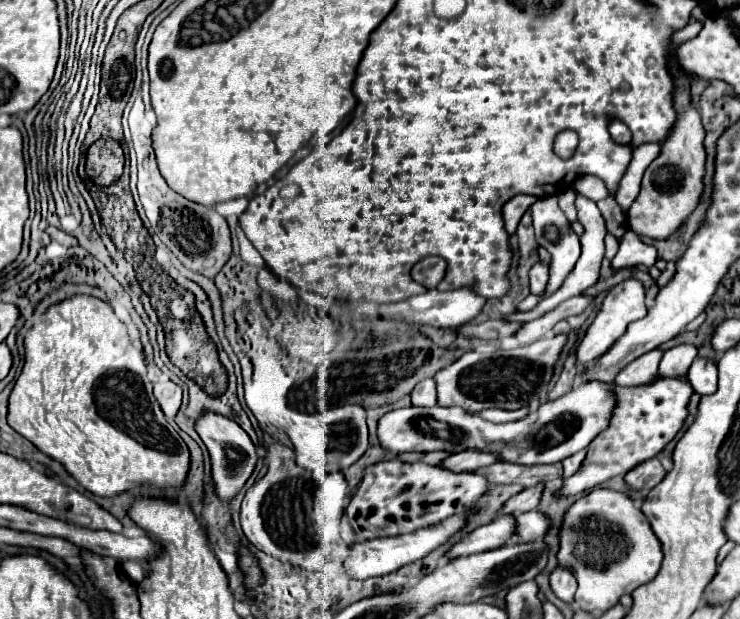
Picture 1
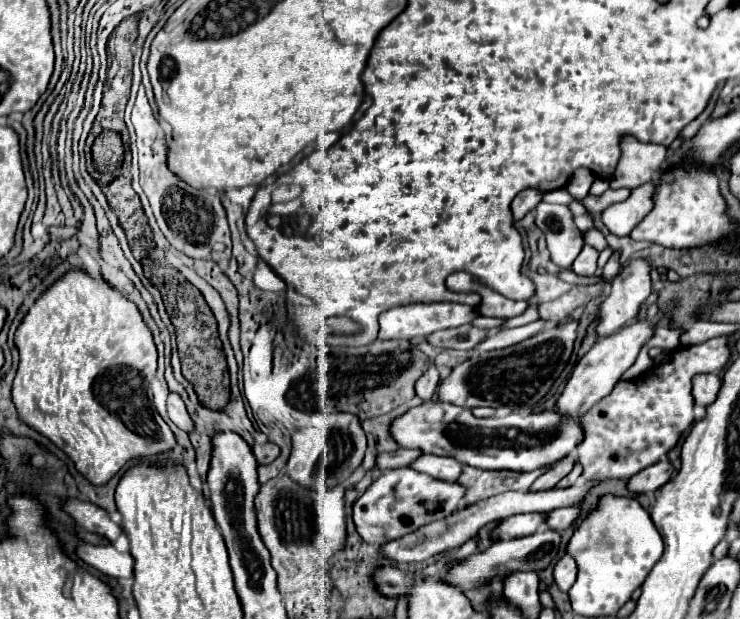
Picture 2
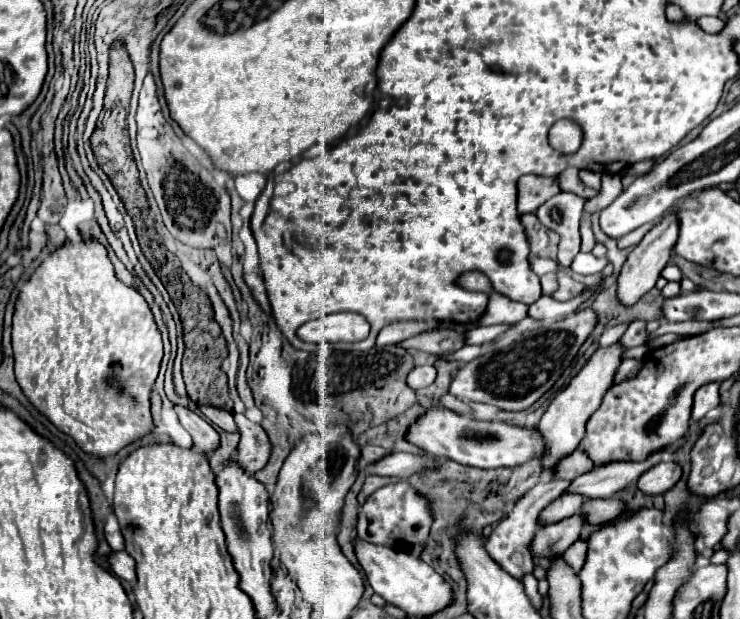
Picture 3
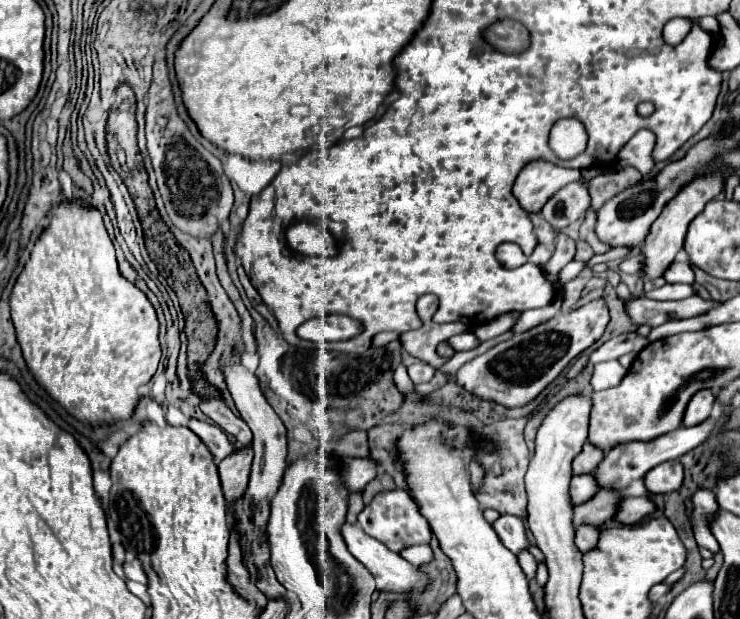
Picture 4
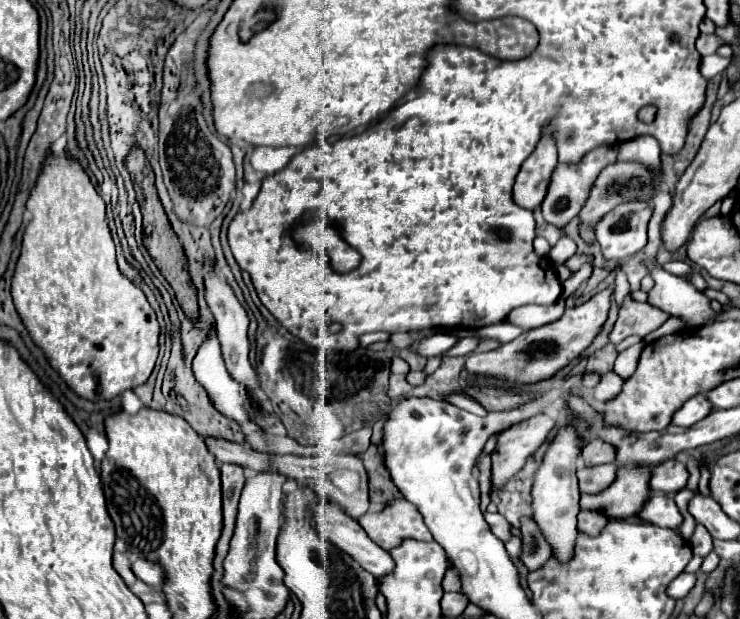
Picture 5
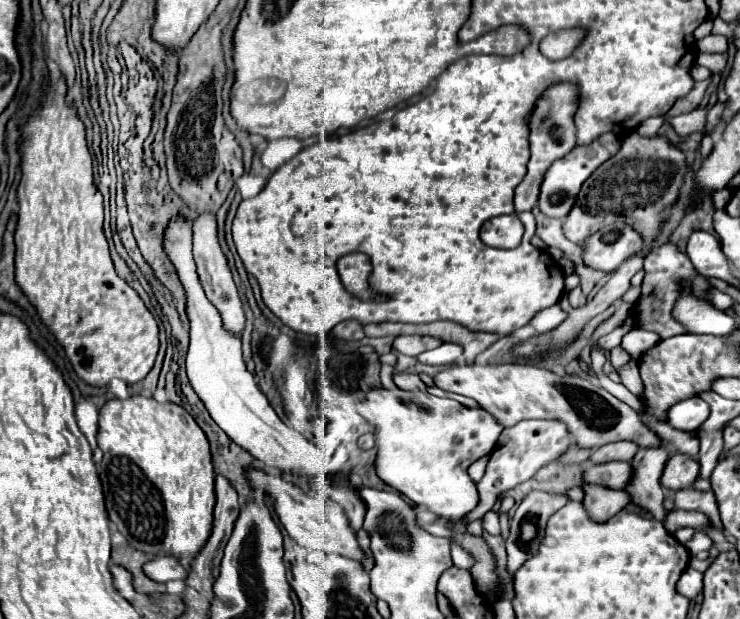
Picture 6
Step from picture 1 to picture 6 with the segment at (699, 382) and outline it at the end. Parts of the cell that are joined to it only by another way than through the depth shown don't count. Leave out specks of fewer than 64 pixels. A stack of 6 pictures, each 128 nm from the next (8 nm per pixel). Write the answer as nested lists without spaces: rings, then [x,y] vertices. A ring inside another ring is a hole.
[[[692,396],[688,400],[682,400],[678,404],[674,404],[668,412],[666,412],[666,422],[672,428],[678,430],[698,430],[700,424],[708,418],[708,404],[704,404],[704,400],[700,400],[698,396]]]

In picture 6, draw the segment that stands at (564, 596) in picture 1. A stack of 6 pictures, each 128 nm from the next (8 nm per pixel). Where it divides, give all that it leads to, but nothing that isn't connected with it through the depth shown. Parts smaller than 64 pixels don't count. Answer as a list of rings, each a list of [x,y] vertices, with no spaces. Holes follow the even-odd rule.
[[[582,484],[582,490],[584,506],[596,522],[606,522],[630,504],[630,494],[626,490],[612,490],[602,484]]]

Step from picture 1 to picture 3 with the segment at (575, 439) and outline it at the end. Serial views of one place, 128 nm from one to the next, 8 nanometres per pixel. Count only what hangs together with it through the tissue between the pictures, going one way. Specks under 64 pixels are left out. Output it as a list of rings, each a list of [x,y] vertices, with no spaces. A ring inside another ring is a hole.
[[[430,408],[408,430],[408,442],[426,450],[432,456],[456,460],[476,468],[502,468],[524,464],[532,456],[540,456],[540,432],[528,428],[516,428],[506,422],[482,422],[472,416],[460,416],[452,410]]]

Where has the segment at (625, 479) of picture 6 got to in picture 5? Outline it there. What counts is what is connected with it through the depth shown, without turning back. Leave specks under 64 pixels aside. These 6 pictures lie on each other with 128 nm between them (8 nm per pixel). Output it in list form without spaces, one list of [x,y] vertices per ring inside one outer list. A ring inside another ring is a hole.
[[[600,464],[600,466],[588,466],[578,470],[578,482],[580,482],[580,492],[588,494],[598,494],[606,490],[614,480],[616,480],[618,464]]]

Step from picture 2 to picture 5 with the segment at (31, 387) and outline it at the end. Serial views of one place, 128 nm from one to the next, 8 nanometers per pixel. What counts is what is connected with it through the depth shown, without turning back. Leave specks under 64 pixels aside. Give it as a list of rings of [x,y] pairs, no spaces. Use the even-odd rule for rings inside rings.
[[[54,152],[48,154],[48,158],[44,160],[40,174],[36,178],[34,188],[30,190],[30,196],[26,200],[26,208],[32,214],[32,220],[28,222],[26,230],[24,230],[24,238],[22,238],[22,250],[20,250],[20,258],[16,264],[16,272],[12,278],[12,298],[16,304],[18,314],[22,316],[32,340],[44,350],[44,354],[48,356],[50,364],[58,370],[58,374],[66,380],[66,384],[80,394],[86,400],[112,400],[114,396],[118,396],[124,390],[130,390],[134,386],[140,386],[148,380],[148,376],[154,370],[156,358],[158,358],[158,334],[160,334],[160,326],[156,320],[156,314],[152,310],[152,306],[148,304],[144,292],[134,286],[120,270],[116,264],[116,252],[114,252],[114,242],[108,230],[108,222],[106,222],[106,212],[104,212],[104,200],[100,198],[100,194],[96,192],[94,184],[90,182],[90,176],[86,174],[86,170],[80,166],[78,160],[74,160],[70,154],[64,156],[56,156]]]

